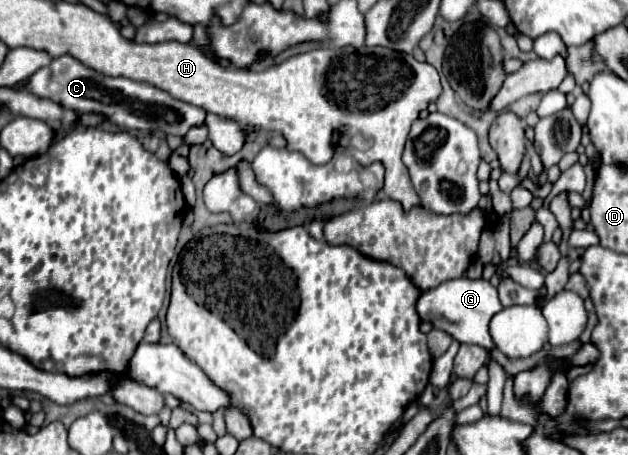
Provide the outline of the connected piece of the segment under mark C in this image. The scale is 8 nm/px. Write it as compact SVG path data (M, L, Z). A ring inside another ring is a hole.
M63 55L53 59L51 65L35 71L25 89L37 97L51 99L65 109L73 109L77 113L101 113L111 123L117 123L125 129L143 129L143 131L163 131L167 135L183 137L193 125L201 125L205 121L205 111L197 105L179 101L171 97L167 91L157 89L147 83L137 83L125 77L109 77L103 75L79 59L71 55Z

